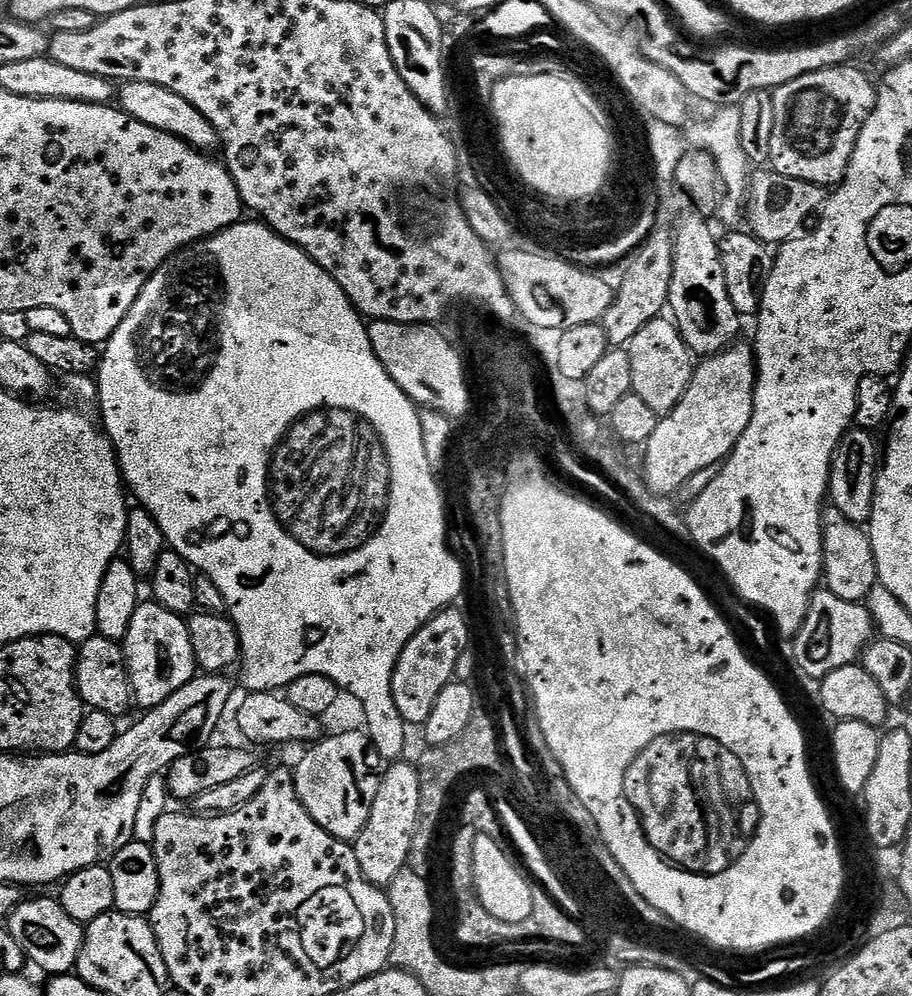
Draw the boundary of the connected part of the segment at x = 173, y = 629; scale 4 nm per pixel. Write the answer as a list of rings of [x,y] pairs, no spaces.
[[[142,602],[134,610],[134,618],[130,618],[130,626],[126,630],[126,638],[122,642],[124,649],[124,661],[128,663],[128,681],[132,684],[132,695],[137,705],[141,704],[141,709],[156,708],[162,702],[166,702],[166,698],[170,698],[170,694],[174,694],[178,690],[182,690],[182,686],[186,686],[191,680],[195,680],[198,675],[196,659],[194,658],[194,646],[190,642],[190,630],[188,629],[187,619],[179,616],[177,612],[166,610],[162,605],[155,602]]]

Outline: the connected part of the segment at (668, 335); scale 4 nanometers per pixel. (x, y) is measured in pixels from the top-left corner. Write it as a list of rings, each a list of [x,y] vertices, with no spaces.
[[[657,318],[646,322],[646,326],[642,326],[642,330],[638,330],[638,334],[634,334],[634,338],[626,345],[626,349],[630,364],[632,364],[632,392],[634,395],[642,398],[642,402],[646,402],[646,406],[650,406],[650,410],[654,410],[659,417],[673,412],[682,402],[682,394],[686,394],[694,371],[694,354],[688,349],[688,344],[682,338],[682,334],[676,328],[675,323],[668,318]]]

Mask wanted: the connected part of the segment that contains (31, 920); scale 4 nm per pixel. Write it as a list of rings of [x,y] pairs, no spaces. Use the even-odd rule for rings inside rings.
[[[25,899],[6,921],[8,932],[20,944],[25,957],[30,958],[47,974],[68,974],[75,969],[76,959],[80,957],[80,947],[84,945],[84,928],[60,905],[59,899]]]

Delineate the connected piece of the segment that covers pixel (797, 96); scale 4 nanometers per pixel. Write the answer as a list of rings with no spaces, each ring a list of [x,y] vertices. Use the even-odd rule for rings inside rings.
[[[856,66],[827,68],[814,74],[802,74],[802,78],[794,78],[794,82],[786,82],[786,86],[772,92],[776,117],[772,135],[771,171],[821,186],[836,186],[844,179],[856,149],[858,134],[868,121],[868,115],[876,108],[878,95],[877,85],[872,85],[871,78],[852,67]]]

